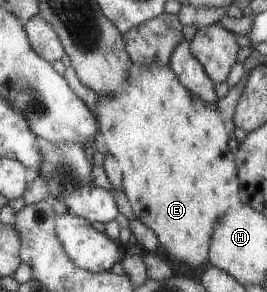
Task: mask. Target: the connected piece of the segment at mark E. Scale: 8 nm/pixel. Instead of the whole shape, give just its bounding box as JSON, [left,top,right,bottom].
[96,64,242,272]

